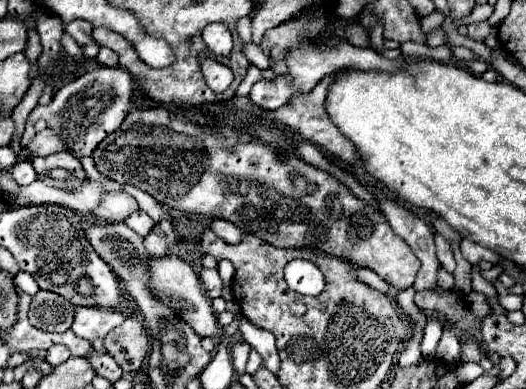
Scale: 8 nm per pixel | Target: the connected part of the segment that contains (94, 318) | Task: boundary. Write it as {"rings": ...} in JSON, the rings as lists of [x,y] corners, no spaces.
{"rings":[[[76,307],[74,315],[74,333],[82,339],[88,339],[96,351],[102,351],[102,341],[110,333],[110,329],[118,327],[126,319],[124,313],[116,309],[104,309],[104,307]]]}

